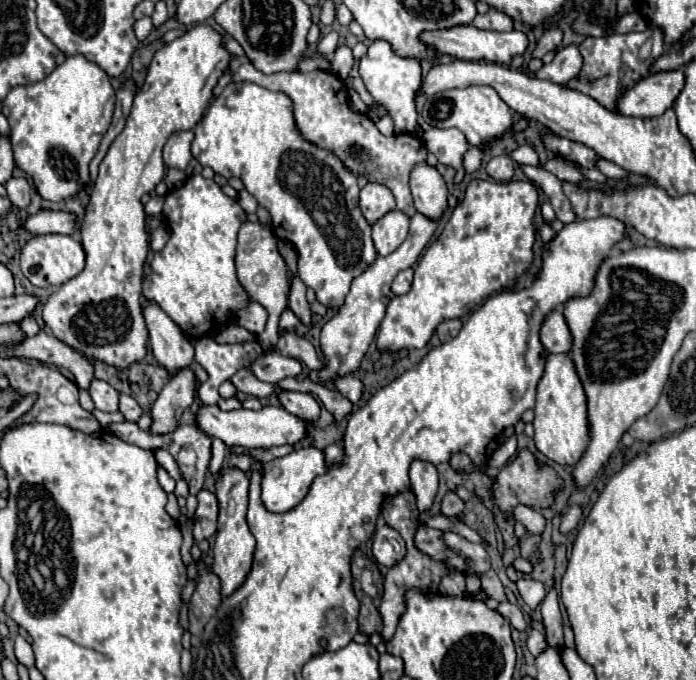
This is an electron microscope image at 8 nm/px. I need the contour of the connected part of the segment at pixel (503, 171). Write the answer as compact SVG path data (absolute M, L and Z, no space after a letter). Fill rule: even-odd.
M496 156L488 162L486 172L490 178L494 178L498 182L508 182L514 174L514 162L510 156Z

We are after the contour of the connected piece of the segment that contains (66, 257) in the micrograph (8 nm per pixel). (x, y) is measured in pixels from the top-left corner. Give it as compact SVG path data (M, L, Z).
M44 234L44 236L34 236L28 240L22 250L20 250L20 268L22 274L38 288L50 288L50 286L60 286L74 278L78 272L84 268L84 248L78 240L72 236L62 236L62 234Z

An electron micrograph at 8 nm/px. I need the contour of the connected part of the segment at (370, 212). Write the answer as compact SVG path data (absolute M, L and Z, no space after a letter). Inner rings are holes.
M368 182L360 190L360 210L370 224L374 224L378 218L382 218L386 212L390 212L394 208L396 208L394 196L392 196L390 188L386 188L384 184Z

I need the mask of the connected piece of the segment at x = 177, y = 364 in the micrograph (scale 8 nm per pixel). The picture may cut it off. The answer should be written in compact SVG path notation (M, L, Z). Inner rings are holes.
M152 300L142 302L142 316L154 360L170 372L190 366L194 360L194 344L178 324L174 324L174 320Z

